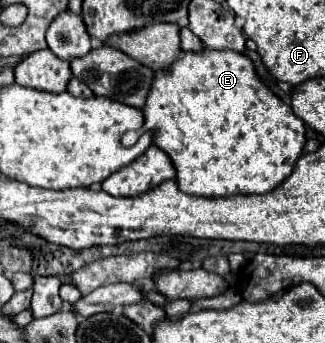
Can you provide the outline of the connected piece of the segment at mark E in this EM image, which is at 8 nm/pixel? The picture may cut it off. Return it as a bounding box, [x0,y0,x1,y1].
[103,51,305,197]

